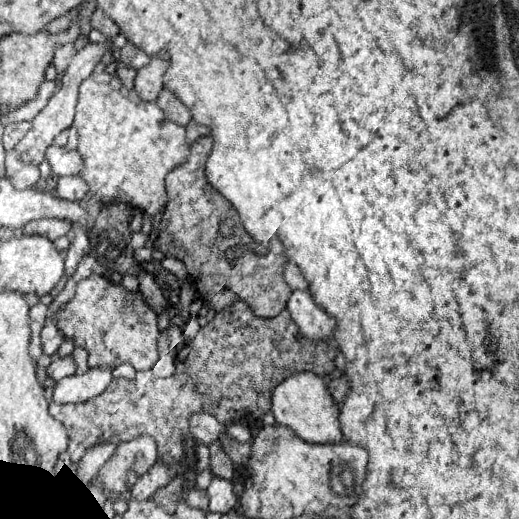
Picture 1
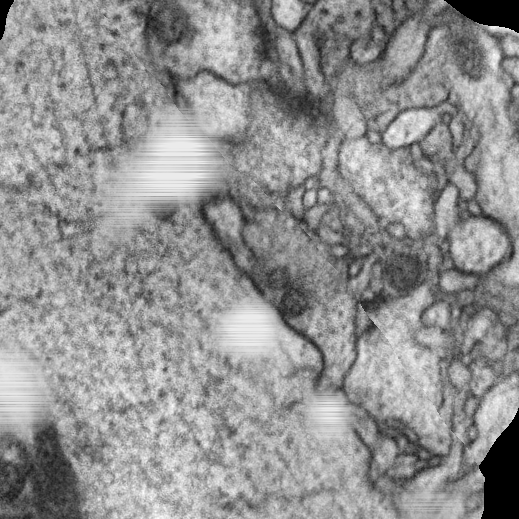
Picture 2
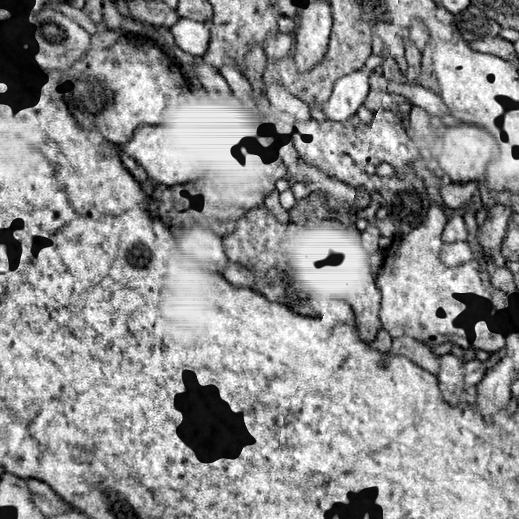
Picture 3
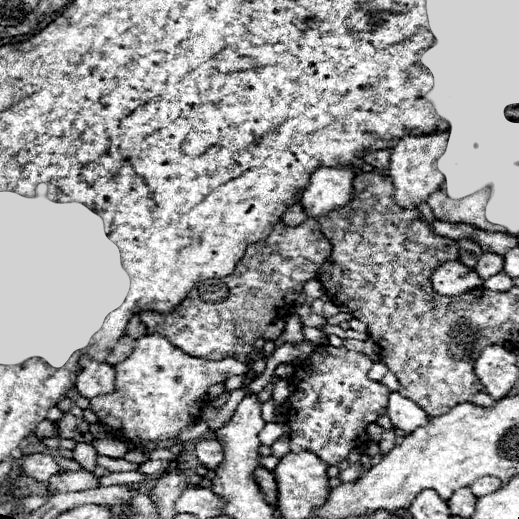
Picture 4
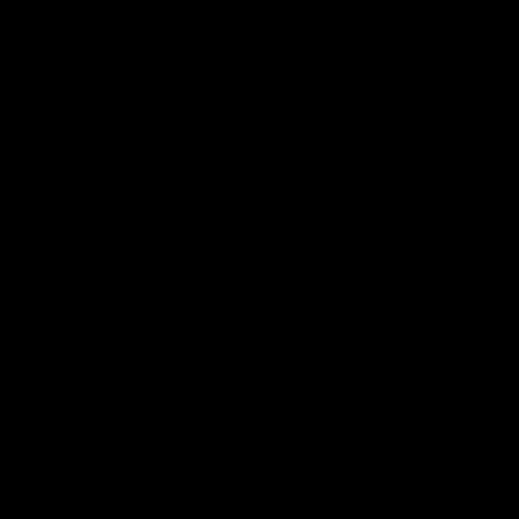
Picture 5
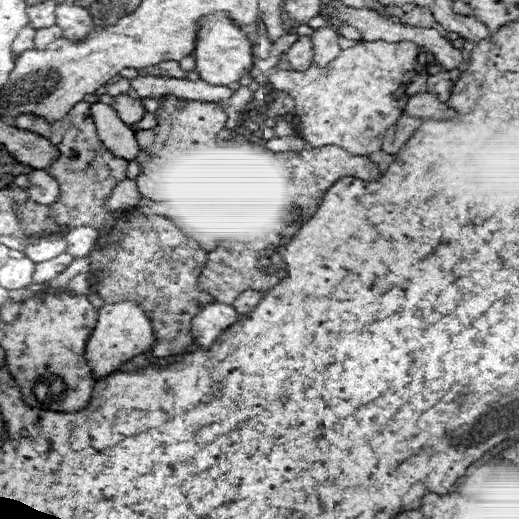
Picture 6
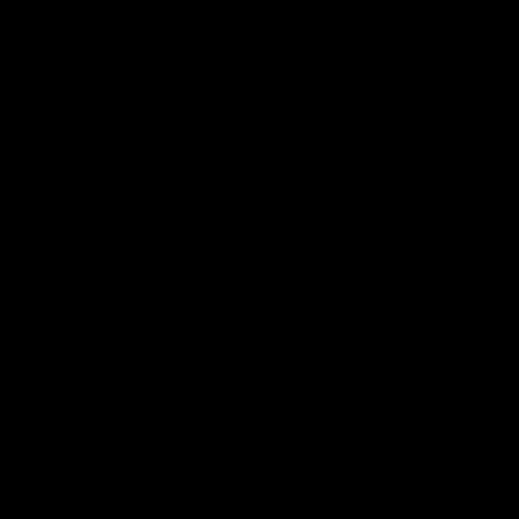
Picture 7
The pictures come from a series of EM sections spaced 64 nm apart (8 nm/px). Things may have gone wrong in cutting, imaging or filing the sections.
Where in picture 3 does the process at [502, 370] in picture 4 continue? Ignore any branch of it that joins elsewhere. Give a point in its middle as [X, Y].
[280, 45]

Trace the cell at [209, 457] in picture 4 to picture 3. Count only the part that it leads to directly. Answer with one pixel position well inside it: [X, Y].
[456, 231]

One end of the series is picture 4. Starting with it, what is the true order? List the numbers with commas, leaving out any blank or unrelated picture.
4, 1, 6, 2, 3

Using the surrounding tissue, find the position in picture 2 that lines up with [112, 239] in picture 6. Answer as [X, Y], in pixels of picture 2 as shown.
[307, 109]

